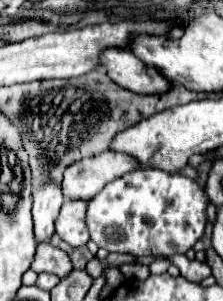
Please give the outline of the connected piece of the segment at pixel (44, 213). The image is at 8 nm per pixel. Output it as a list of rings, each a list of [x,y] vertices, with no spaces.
[[[48,183],[42,189],[34,191],[32,217],[34,217],[34,239],[36,239],[36,243],[48,243],[52,239],[54,221],[58,217],[62,201],[64,201],[62,191],[54,183]]]

